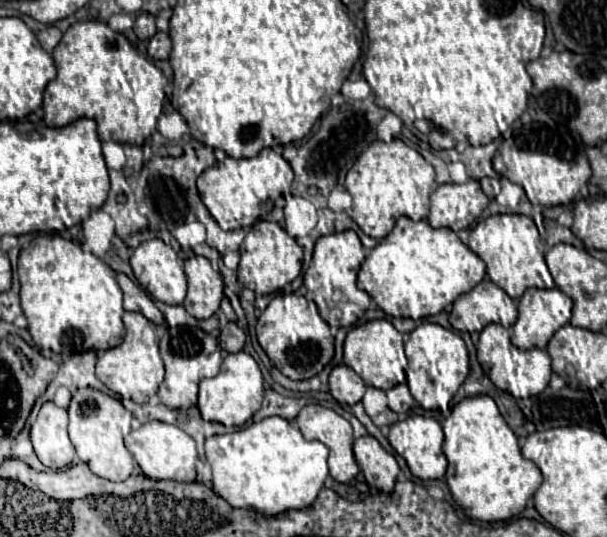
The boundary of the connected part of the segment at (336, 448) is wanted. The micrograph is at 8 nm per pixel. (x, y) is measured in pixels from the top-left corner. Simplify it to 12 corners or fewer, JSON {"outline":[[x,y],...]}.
{"outline":[[306,405],[296,423],[330,449],[328,467],[348,483],[360,469],[352,425],[322,405]]}

